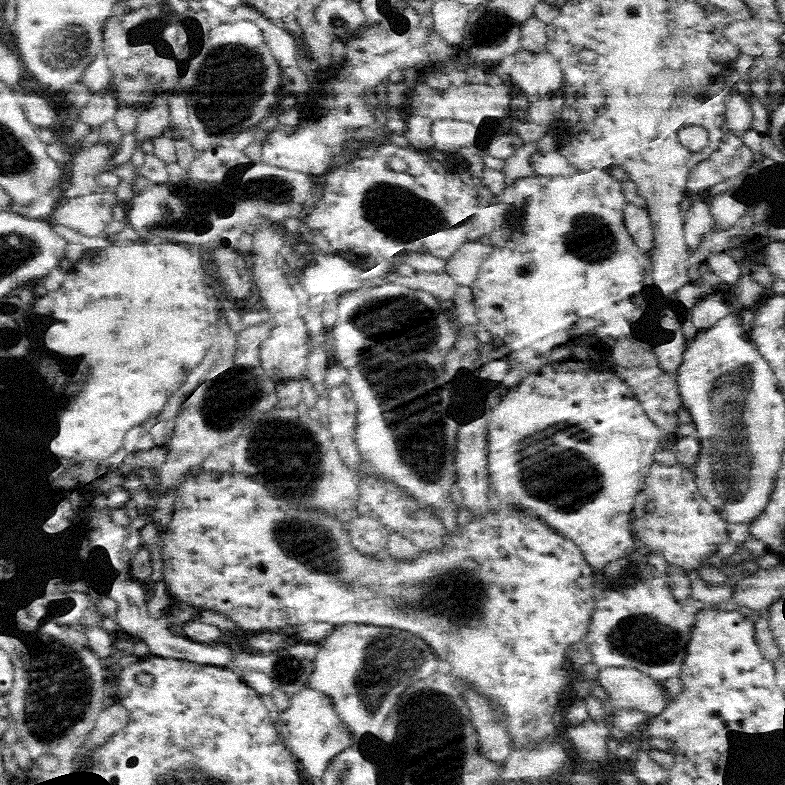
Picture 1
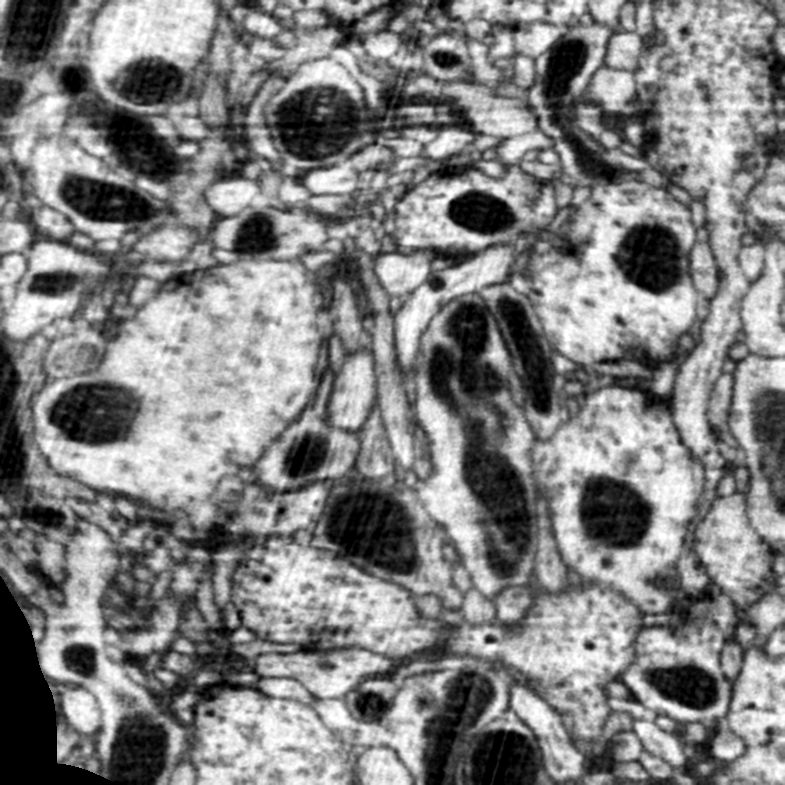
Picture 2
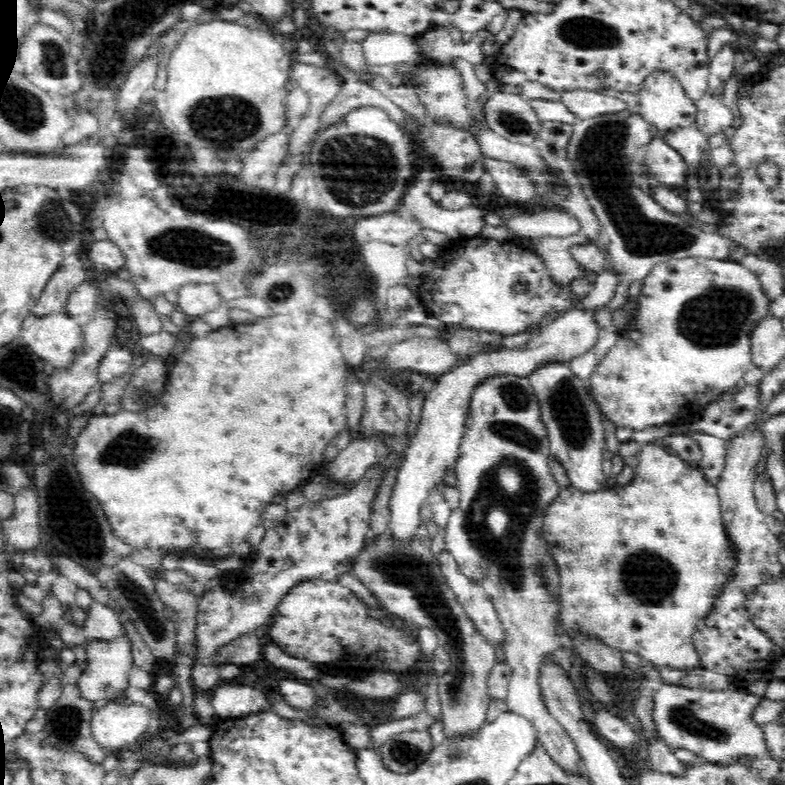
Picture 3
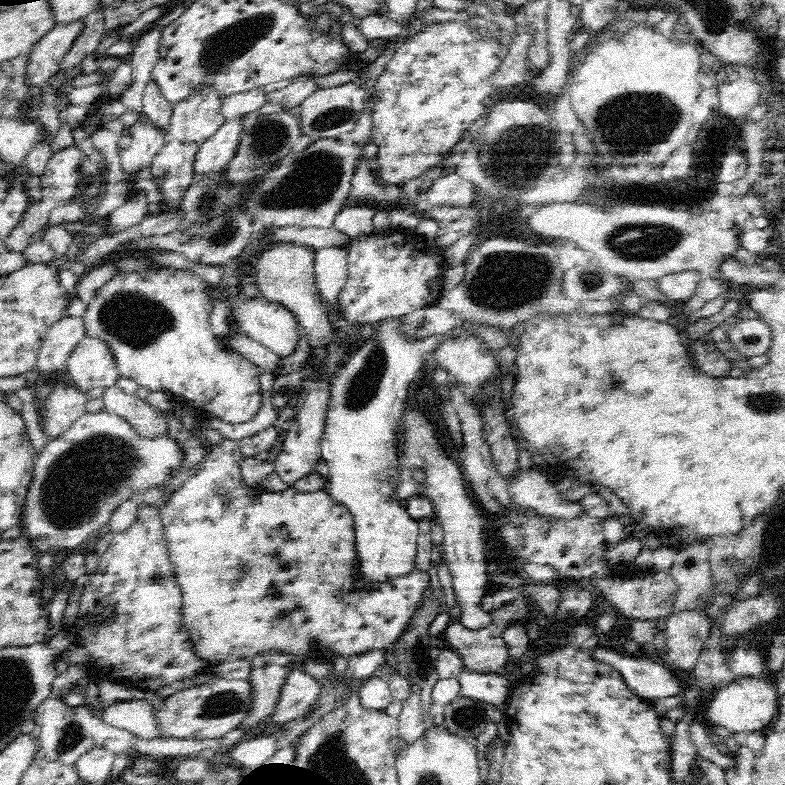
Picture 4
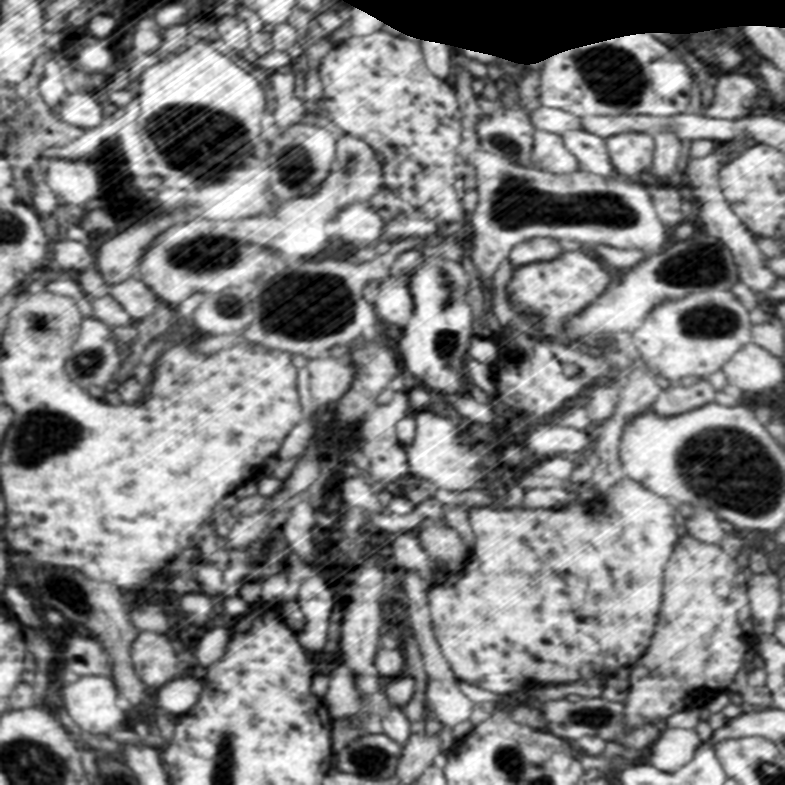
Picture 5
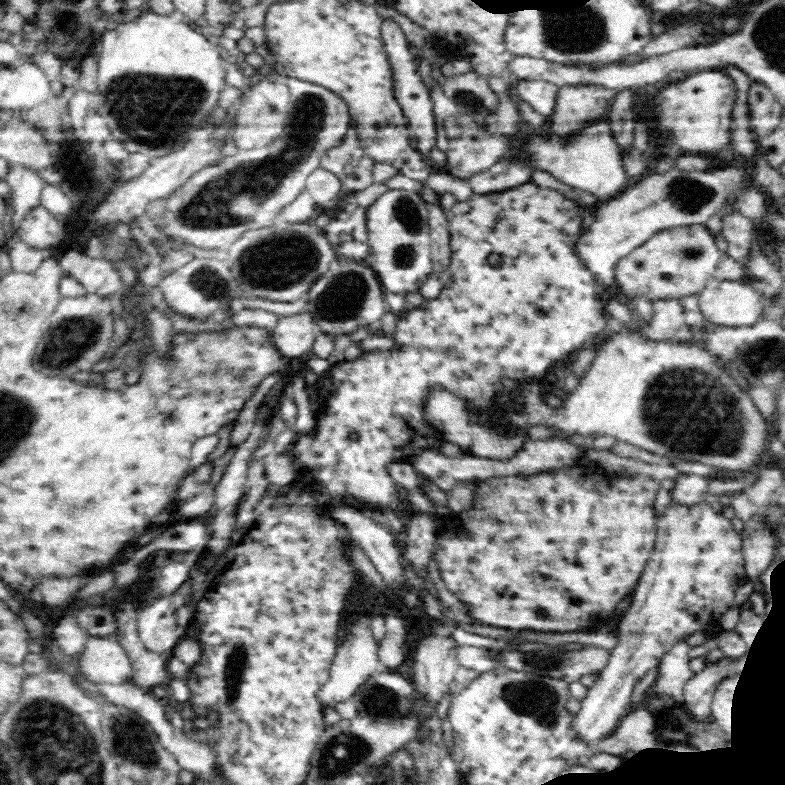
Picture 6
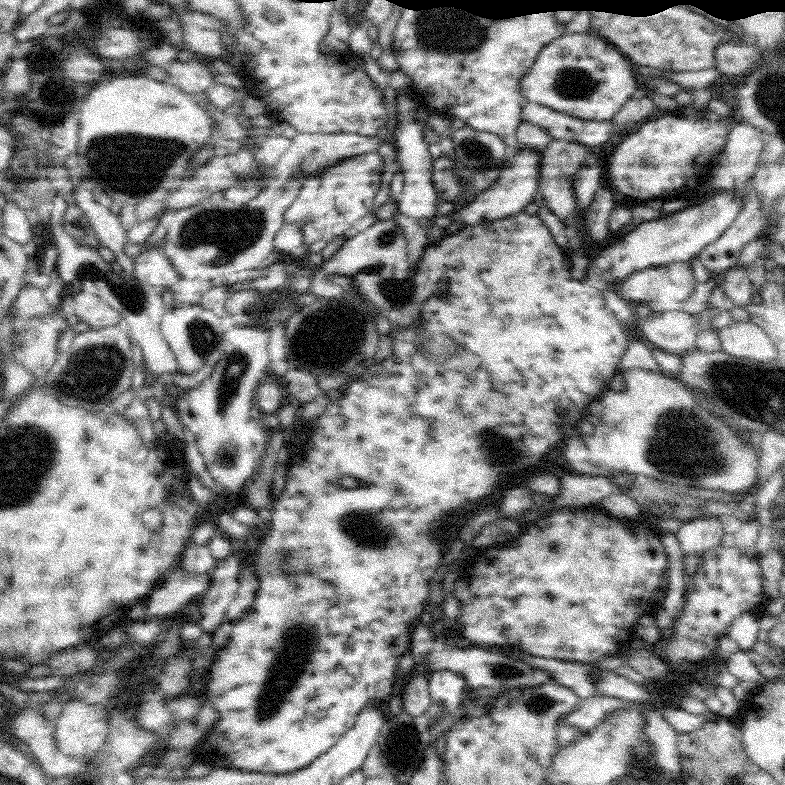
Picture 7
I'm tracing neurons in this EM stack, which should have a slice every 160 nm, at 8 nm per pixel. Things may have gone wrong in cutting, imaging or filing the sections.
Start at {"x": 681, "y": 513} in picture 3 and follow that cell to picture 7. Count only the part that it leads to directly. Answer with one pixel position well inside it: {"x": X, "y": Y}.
{"x": 562, "y": 590}

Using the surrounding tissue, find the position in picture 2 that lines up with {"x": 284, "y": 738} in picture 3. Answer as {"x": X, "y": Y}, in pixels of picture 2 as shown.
{"x": 260, "y": 694}

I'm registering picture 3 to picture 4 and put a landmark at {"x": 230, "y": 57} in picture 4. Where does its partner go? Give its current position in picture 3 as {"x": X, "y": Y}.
{"x": 634, "y": 67}

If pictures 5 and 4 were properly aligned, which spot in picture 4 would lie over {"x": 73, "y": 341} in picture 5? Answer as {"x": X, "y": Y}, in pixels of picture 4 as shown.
{"x": 753, "y": 321}

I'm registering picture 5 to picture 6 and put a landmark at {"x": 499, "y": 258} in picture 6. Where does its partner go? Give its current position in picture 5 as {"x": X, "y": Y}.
{"x": 541, "y": 319}

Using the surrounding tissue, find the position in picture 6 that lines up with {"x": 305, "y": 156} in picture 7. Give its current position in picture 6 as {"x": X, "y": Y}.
{"x": 311, "y": 104}

